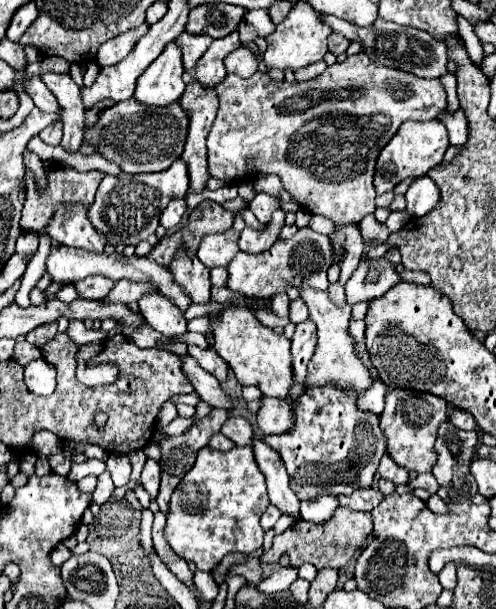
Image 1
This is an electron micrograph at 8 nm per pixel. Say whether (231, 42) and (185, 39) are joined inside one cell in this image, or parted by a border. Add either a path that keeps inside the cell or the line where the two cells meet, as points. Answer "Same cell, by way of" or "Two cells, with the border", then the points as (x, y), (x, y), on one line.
Two cells, with the border (185, 70), (191, 71), (191, 69), (196, 67), (196, 64), (214, 43), (214, 39)

